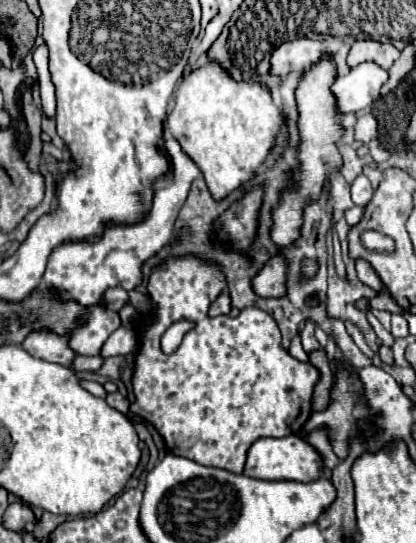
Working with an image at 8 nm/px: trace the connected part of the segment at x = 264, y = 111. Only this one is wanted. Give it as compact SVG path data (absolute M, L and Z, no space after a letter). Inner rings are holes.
M214 61L182 79L174 97L174 109L168 113L168 129L182 151L202 171L212 197L220 201L252 179L268 157L282 121L280 109L258 81L236 83Z

